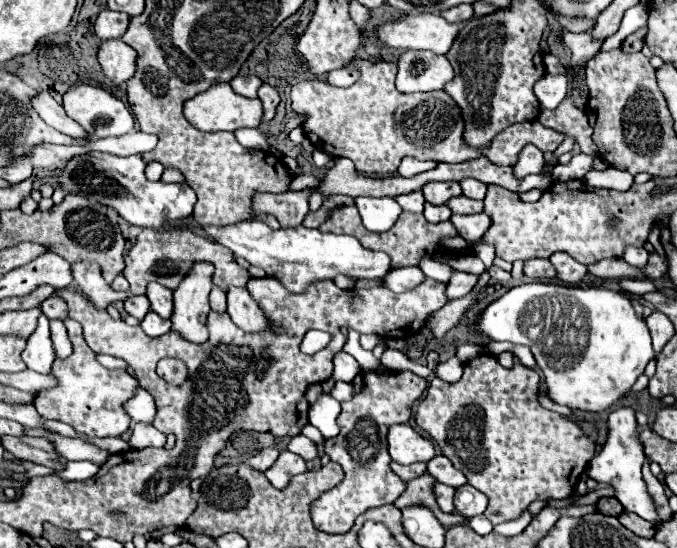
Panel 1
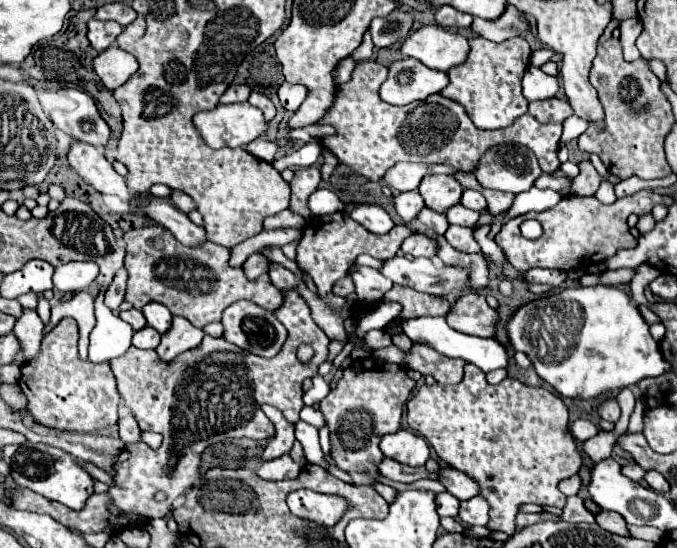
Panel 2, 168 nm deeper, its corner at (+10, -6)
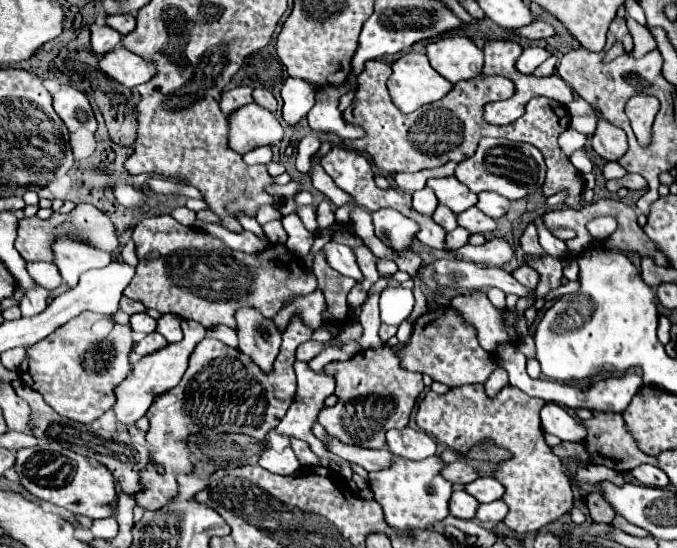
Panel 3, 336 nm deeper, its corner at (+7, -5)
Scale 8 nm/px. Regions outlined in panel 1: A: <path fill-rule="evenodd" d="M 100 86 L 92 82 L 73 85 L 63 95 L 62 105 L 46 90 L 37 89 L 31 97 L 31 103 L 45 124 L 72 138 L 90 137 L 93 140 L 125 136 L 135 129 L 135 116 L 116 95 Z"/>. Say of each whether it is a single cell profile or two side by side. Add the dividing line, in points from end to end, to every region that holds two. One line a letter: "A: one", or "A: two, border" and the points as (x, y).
A: two, border (62, 104), (64, 111), (84, 130), (87, 136)

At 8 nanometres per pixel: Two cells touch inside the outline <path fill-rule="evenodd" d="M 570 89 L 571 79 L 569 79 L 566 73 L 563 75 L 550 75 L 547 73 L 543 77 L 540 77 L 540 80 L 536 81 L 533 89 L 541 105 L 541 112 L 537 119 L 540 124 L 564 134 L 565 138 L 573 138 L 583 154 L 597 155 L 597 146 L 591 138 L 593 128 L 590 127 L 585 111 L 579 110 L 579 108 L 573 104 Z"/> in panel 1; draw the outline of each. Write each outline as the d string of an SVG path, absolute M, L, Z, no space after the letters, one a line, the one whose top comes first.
M547 73L536 81L533 91L540 101L541 109L556 110L564 98L570 95L570 89L571 79L566 73L563 75Z
M571 95L566 96L556 110L541 109L537 118L540 124L573 138L583 154L597 155L597 146L592 141L593 128L590 127L584 110L573 104Z

